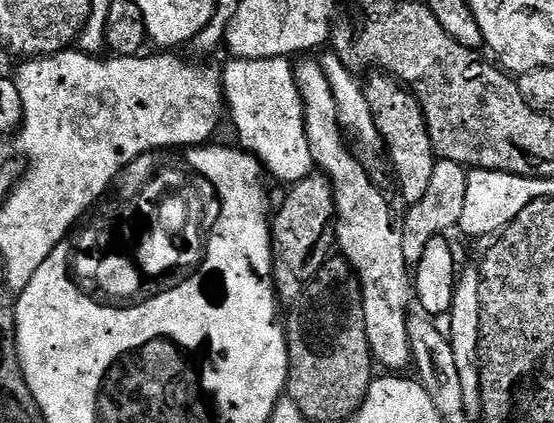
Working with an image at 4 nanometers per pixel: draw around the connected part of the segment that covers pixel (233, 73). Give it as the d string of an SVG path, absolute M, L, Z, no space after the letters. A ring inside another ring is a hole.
M273 57L272 59L252 59L251 61L240 61L237 59L227 60L226 70L221 70L221 88L224 94L224 105L228 110L228 117L230 113L230 121L234 124L234 129L238 132L238 137L241 148L247 153L253 153L258 158L259 162L264 166L267 174L271 173L278 181L286 181L285 183L293 183L304 179L315 168L314 160L312 159L312 151L308 147L308 135L306 134L306 116L302 111L302 96L300 95L298 88L296 87L296 81L294 79L294 65L291 64L287 58Z

